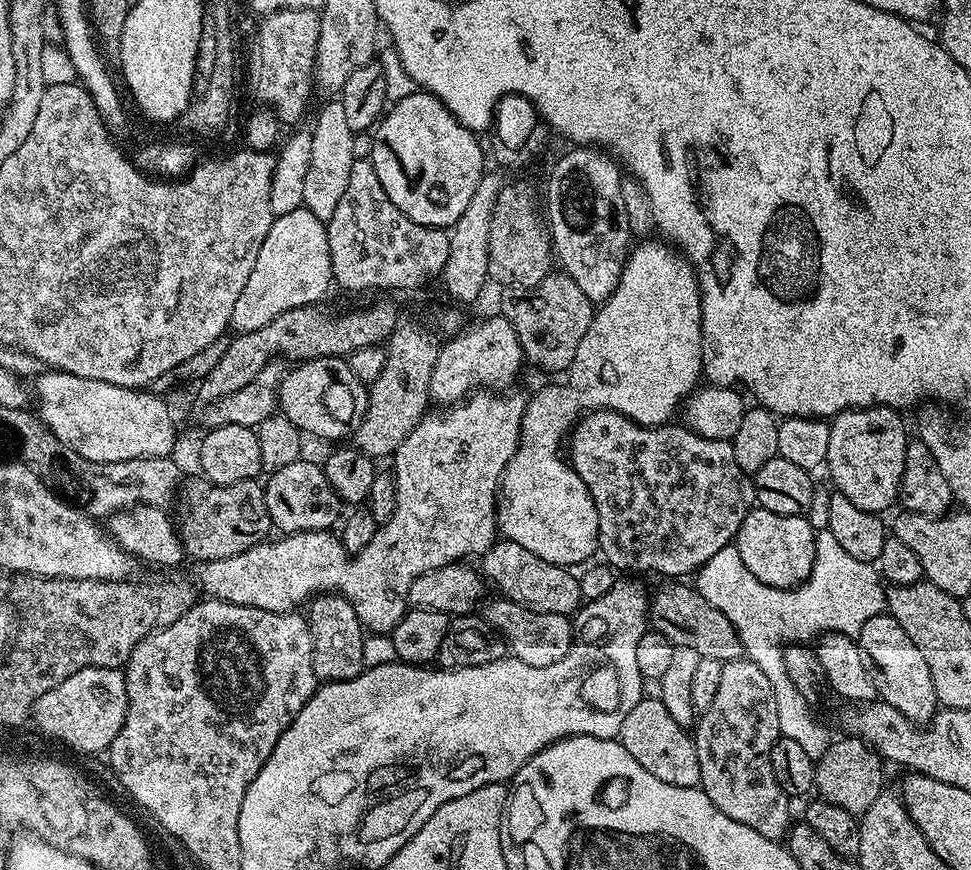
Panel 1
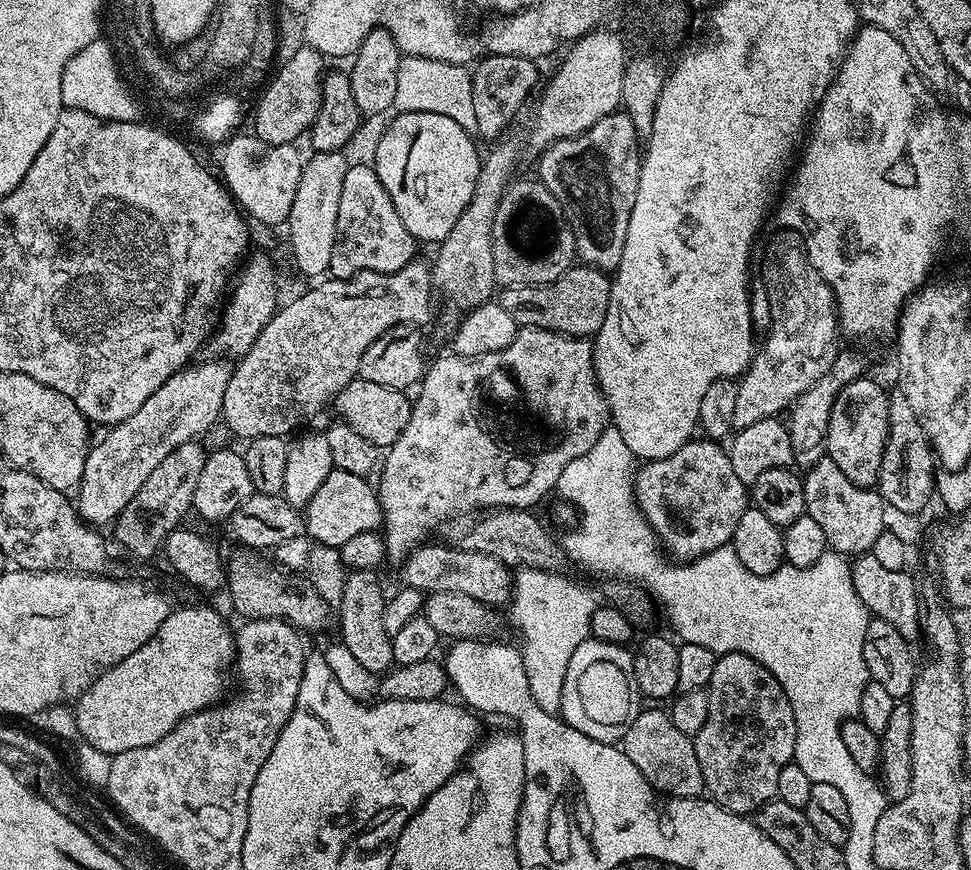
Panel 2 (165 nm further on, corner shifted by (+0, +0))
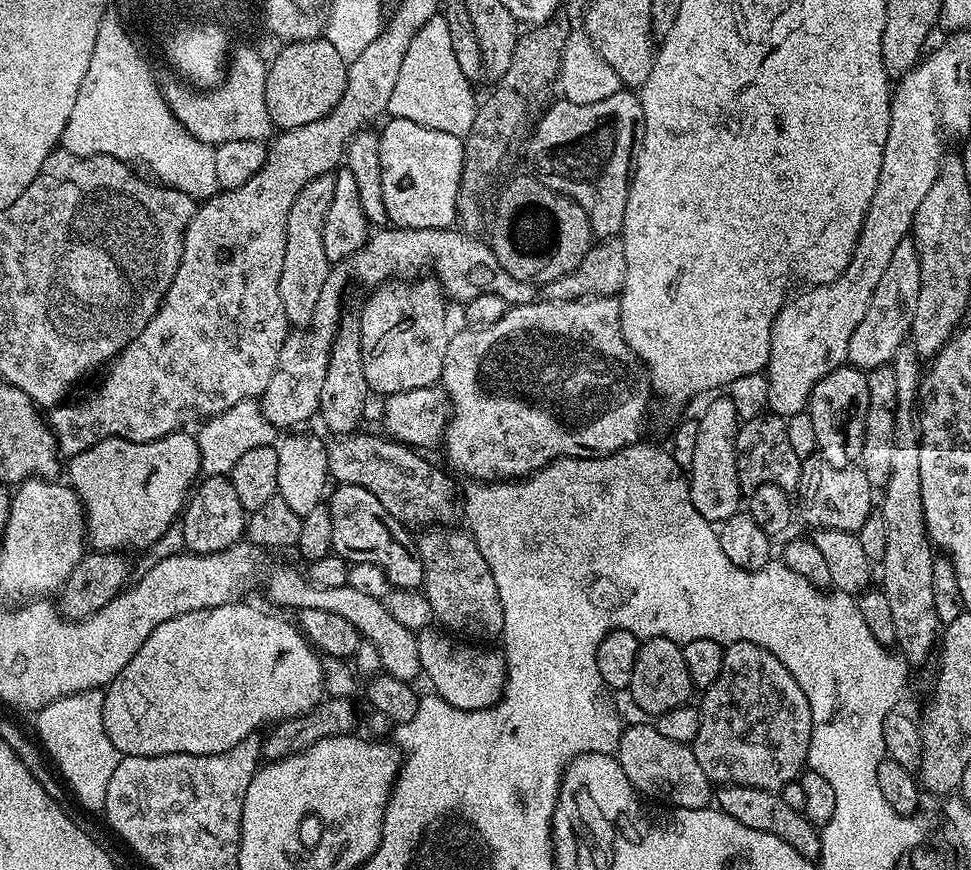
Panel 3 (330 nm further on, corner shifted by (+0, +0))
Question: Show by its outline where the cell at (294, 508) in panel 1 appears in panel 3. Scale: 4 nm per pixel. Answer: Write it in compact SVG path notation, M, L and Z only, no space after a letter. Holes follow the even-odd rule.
M336 484L326 500L330 514L330 534L332 535L332 552L347 560L349 565L358 562L374 562L386 575L392 588L419 589L424 583L424 567L420 554L416 551L413 533L396 520L370 494L370 490L362 490L362 486L353 484ZM334 489L334 490L333 490ZM332 494L332 497L330 497Z

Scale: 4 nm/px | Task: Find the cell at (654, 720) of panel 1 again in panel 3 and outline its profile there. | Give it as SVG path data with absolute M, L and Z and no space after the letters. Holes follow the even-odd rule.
M651 723L632 724L629 728L627 725L620 733L620 744L614 755L626 778L630 778L641 797L649 801L657 800L652 801L657 805L667 806L672 810L698 810L713 803L714 785L706 778L702 766L698 766L698 758L694 758L691 747L658 734L658 730Z

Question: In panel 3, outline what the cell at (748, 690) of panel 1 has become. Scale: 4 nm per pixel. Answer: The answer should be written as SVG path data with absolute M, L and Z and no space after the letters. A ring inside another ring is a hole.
M734 642L727 645L722 658L722 674L718 674L718 678L714 678L710 687L703 689L701 696L704 697L698 700L700 710L698 738L694 738L690 747L694 758L698 758L698 766L702 766L706 778L711 780L713 785L737 784L738 786L754 786L758 790L766 790L767 792L780 792L805 771L808 763L808 751L810 750L810 738L812 737L810 702L806 702L806 694L802 694L802 686L798 686L798 682L794 682L794 674L790 674L790 670L786 670L786 666L782 666L782 662L778 662L778 658L774 658L774 654L770 654L770 650L766 650L762 646L754 646L754 642Z

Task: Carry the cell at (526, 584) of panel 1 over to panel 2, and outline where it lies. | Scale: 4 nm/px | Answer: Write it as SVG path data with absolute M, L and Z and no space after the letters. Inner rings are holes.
M426 542L403 561L403 583L419 592L449 592L450 594L466 594L478 602L489 606L507 605L512 598L514 576L508 565L498 562L498 558L490 558L490 554L478 554L466 550L462 546L447 548L444 544Z

